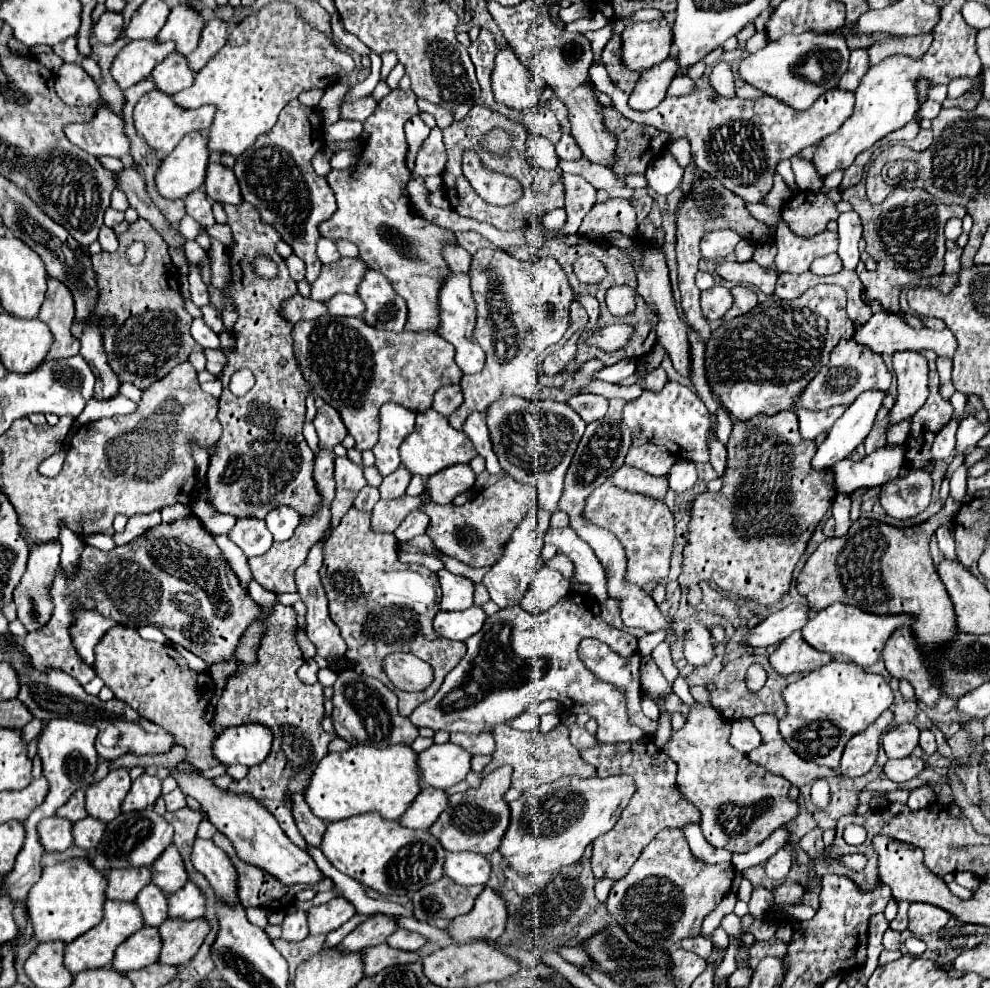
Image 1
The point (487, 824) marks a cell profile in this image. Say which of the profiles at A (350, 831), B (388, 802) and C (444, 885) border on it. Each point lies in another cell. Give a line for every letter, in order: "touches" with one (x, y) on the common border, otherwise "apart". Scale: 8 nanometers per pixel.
A: touches (438, 839)
B: apart
C: apart

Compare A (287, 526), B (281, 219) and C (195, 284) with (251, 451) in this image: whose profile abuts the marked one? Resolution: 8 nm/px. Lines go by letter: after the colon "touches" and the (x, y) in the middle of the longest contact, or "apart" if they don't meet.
A: touches (283, 504)
B: touches (263, 219)
C: touches (204, 284)

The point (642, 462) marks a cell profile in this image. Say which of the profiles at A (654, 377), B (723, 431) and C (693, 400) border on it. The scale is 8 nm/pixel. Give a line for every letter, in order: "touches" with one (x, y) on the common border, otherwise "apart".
A: apart
B: apart
C: touches (658, 446)

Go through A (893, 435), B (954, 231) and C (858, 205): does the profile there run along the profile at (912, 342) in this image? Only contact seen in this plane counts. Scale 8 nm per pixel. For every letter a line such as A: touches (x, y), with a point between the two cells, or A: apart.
A: apart
B: apart
C: touches (903, 319)

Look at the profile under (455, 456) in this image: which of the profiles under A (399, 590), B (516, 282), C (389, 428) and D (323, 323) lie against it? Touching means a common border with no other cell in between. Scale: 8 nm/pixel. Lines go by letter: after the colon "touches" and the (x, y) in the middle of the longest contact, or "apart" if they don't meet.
A: apart
B: touches (452, 425)
C: touches (404, 437)
D: touches (423, 411)

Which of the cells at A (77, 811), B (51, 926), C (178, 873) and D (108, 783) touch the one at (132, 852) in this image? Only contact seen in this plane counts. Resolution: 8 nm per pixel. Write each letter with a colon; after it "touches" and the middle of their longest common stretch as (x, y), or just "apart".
A: apart
B: touches (96, 866)
C: touches (161, 854)
D: touches (114, 818)

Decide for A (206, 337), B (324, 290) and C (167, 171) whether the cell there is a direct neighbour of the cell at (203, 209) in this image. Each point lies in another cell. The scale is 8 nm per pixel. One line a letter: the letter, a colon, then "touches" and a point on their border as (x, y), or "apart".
A: apart
B: apart
C: touches (192, 191)

